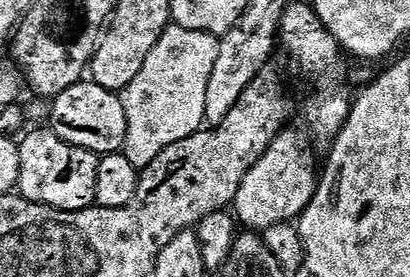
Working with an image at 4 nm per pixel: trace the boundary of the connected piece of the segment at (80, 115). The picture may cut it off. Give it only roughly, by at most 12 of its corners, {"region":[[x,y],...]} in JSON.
{"region":[[83,80],[52,99],[60,140],[101,156],[125,147],[115,91]]}

